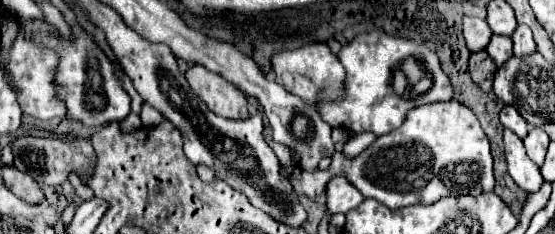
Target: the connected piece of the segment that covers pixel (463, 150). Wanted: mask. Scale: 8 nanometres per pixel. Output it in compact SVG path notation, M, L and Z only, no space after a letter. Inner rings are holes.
M456 99L410 109L398 131L378 137L354 159L344 157L344 153L334 153L328 169L302 171L300 179L292 181L292 187L300 197L316 199L326 191L328 181L340 175L356 185L364 197L372 197L390 209L416 203L428 205L448 195L478 195L494 191L488 137L476 115Z

